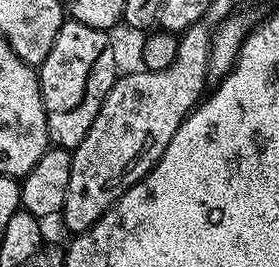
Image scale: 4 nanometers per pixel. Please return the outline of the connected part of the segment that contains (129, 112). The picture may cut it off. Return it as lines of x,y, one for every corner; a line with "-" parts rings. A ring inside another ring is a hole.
204,24
190,25
180,35
177,55
170,66
162,70
138,70
135,74
118,77
113,83
111,92
103,100
87,136
83,136
81,143
72,151
71,180
67,184
67,198
63,211
65,226
70,230
70,235
84,234
92,228
136,182
141,182
151,173
183,119
202,97
201,89
204,88
205,82
207,83
209,73
210,41
210,27

